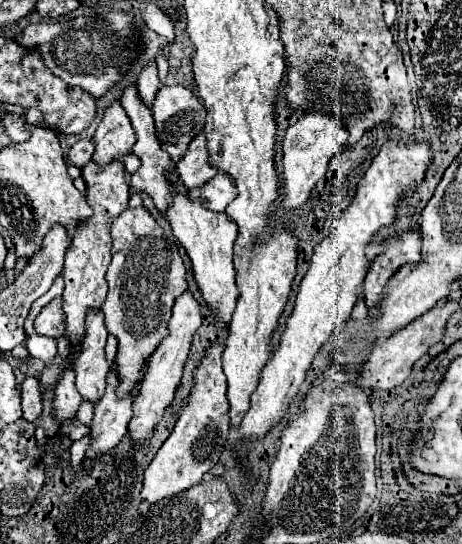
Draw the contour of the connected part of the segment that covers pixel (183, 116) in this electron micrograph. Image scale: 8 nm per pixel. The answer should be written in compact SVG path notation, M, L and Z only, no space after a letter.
M162 86L154 98L152 114L158 140L180 144L184 150L203 131L206 118L204 106L184 86Z

